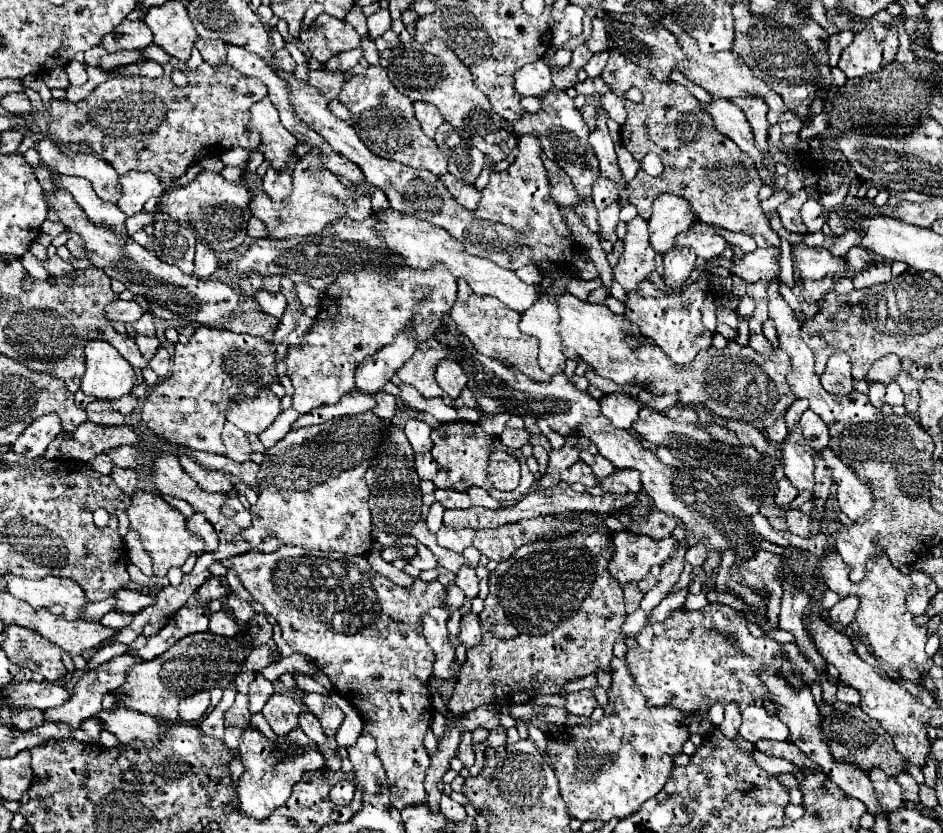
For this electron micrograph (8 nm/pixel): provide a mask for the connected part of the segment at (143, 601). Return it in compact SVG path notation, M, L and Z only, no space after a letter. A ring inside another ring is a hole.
M118 590L116 592L116 604L114 608L120 610L120 612L130 612L130 614L136 614L140 612L142 608L150 606L156 602L156 592L142 592L142 590Z

